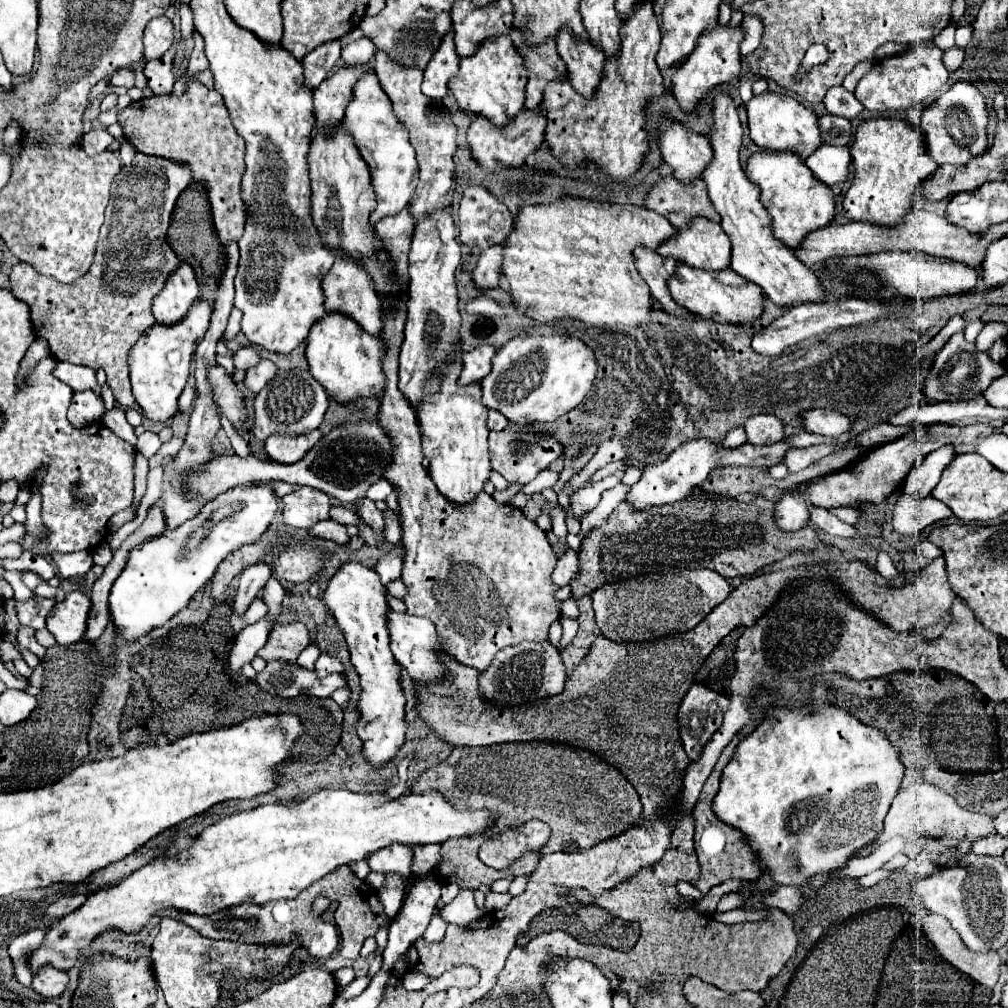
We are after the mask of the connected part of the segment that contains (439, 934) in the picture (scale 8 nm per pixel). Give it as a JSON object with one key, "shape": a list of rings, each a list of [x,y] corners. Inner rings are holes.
{"shape":[[[434,915],[422,939],[424,939],[424,941],[428,941],[428,943],[436,943],[436,941],[440,941],[440,939],[444,937],[444,931],[446,931],[446,921],[442,921],[440,917],[436,917],[436,915]]]}

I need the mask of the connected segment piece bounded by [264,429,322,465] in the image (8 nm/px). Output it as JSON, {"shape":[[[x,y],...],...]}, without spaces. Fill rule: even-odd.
{"shape":[[[316,429],[308,435],[300,437],[286,437],[286,435],[270,435],[266,439],[266,453],[276,463],[298,463],[298,459],[304,459],[304,455],[322,439],[322,431]]]}

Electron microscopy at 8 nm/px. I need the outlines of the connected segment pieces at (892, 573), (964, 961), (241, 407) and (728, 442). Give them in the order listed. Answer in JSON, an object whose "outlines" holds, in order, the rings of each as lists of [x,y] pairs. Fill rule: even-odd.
{"outlines":[[[[880,551],[880,553],[878,553],[876,567],[878,567],[878,571],[880,571],[884,577],[888,577],[888,579],[896,577],[896,573],[898,573],[896,567],[894,567],[894,563],[892,563],[892,559],[890,559],[890,555],[888,555],[886,551]]],[[[920,915],[914,917],[914,925],[928,935],[936,951],[942,959],[952,963],[958,971],[970,975],[974,981],[984,987],[994,987],[1000,973],[1000,955],[996,951],[990,953],[972,953],[960,939],[960,935],[952,929],[950,921],[940,915]]],[[[212,365],[208,367],[208,383],[212,387],[216,413],[220,417],[226,417],[238,435],[246,433],[248,409],[244,403],[244,391],[236,385],[234,375],[228,373],[222,365]]],[[[732,427],[728,433],[726,433],[726,439],[724,439],[724,445],[726,447],[738,447],[746,443],[746,433],[744,433],[744,427]]]]}

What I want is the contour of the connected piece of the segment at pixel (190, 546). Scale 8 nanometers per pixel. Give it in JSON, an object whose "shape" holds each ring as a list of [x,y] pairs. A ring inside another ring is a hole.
{"shape":[[[250,483],[244,487],[234,487],[234,489],[218,495],[218,499],[206,503],[204,509],[196,517],[184,521],[180,527],[176,527],[172,531],[168,529],[162,535],[148,539],[140,547],[134,547],[134,551],[130,551],[130,559],[128,559],[124,571],[114,581],[112,593],[108,599],[110,615],[116,623],[116,627],[122,631],[122,635],[126,639],[136,639],[136,637],[152,631],[154,627],[162,627],[172,615],[176,615],[180,609],[184,609],[188,605],[188,601],[194,597],[194,593],[198,589],[202,589],[214,577],[218,563],[222,563],[222,559],[226,559],[226,555],[230,555],[230,551],[234,551],[234,547],[242,547],[246,543],[254,543],[260,539],[260,535],[272,523],[276,511],[278,511],[278,497],[272,493],[272,489],[268,485]]]}

